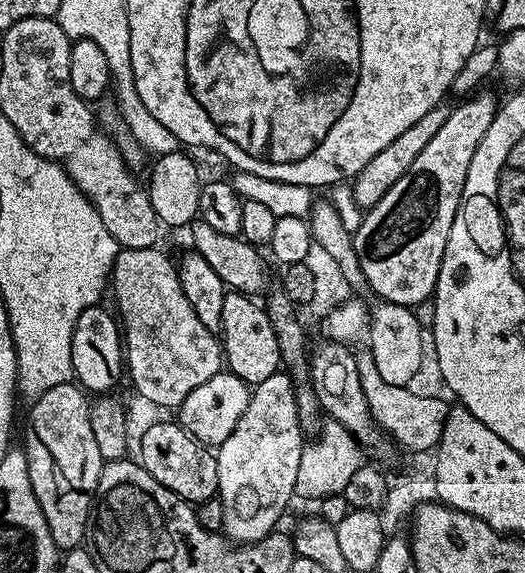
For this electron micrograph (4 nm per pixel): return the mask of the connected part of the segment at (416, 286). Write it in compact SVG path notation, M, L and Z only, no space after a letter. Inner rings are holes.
M483 91L476 92L452 108L441 131L437 131L437 135L429 139L425 151L421 151L421 155L413 159L413 167L409 167L409 171L405 171L405 175L401 175L401 179L397 179L397 183L393 183L393 187L385 191L381 203L362 214L359 225L353 230L357 260L367 280L367 289L375 292L376 298L408 307L416 307L422 301L432 300L441 271L441 259L445 255L445 243L449 243L449 231L453 231L453 219L465 191L469 163L473 163L473 154L481 139L485 139L485 131L489 131L497 112L494 95L481 92Z

